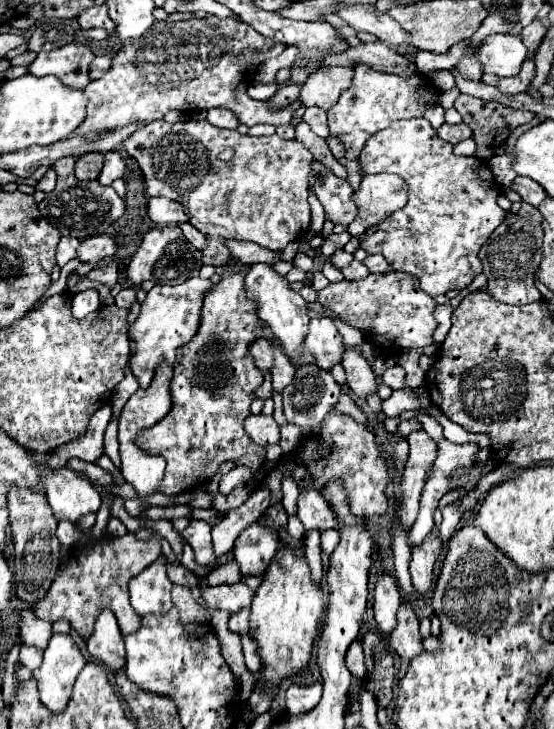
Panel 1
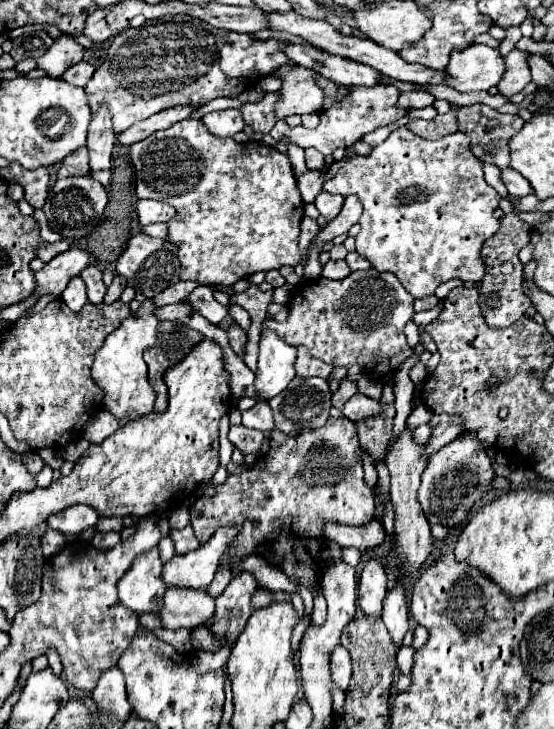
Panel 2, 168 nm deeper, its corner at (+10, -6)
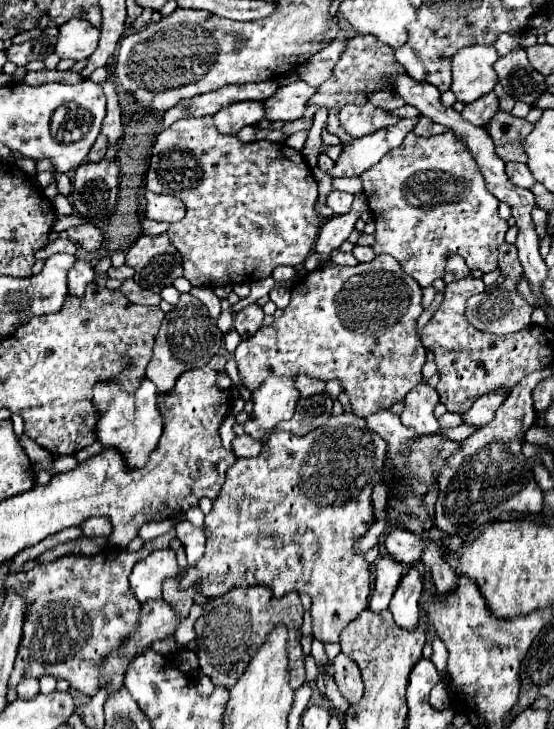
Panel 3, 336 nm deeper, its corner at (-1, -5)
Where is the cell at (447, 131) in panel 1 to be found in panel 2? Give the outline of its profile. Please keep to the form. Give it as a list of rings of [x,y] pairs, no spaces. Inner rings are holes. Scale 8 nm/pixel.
[[[449,111],[445,115],[437,115],[431,121],[423,121],[423,119],[413,119],[407,125],[413,133],[417,133],[423,139],[443,139],[445,135],[451,135],[457,129],[457,115],[455,111]]]

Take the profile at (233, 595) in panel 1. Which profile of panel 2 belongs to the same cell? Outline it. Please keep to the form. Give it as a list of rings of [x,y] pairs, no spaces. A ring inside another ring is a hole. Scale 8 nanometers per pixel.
[[[167,589],[163,607],[157,613],[163,629],[195,629],[213,617],[215,599],[207,591]]]

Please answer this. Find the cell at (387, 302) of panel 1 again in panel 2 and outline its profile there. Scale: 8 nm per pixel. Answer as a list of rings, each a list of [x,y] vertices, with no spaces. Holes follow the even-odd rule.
[[[377,269],[353,271],[341,281],[319,279],[299,283],[291,291],[289,317],[285,323],[273,317],[263,327],[273,329],[289,345],[305,345],[313,357],[333,367],[359,365],[365,373],[385,377],[399,369],[413,355],[403,327],[413,317],[413,297],[405,291],[393,273]]]

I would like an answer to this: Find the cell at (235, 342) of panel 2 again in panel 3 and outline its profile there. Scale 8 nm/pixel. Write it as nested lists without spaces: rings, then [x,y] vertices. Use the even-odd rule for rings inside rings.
[[[250,304],[234,316],[234,328],[242,338],[248,338],[262,326],[262,320],[264,320],[262,308],[256,304]]]

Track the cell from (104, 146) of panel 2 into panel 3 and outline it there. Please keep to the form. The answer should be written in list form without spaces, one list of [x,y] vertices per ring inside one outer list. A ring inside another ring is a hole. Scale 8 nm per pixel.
[[[102,82],[104,94],[108,98],[108,112],[106,118],[102,122],[102,134],[108,138],[108,146],[114,146],[120,136],[122,136],[122,122],[120,122],[120,104],[118,104],[118,96],[116,90],[110,82]]]

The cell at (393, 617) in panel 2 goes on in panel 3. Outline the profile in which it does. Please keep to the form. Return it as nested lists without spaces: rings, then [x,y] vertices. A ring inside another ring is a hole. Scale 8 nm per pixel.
[[[414,566],[402,576],[402,580],[394,592],[394,598],[390,602],[390,612],[394,616],[394,622],[400,628],[410,630],[410,628],[418,626],[420,594],[422,594],[422,578],[420,578],[418,568]]]

